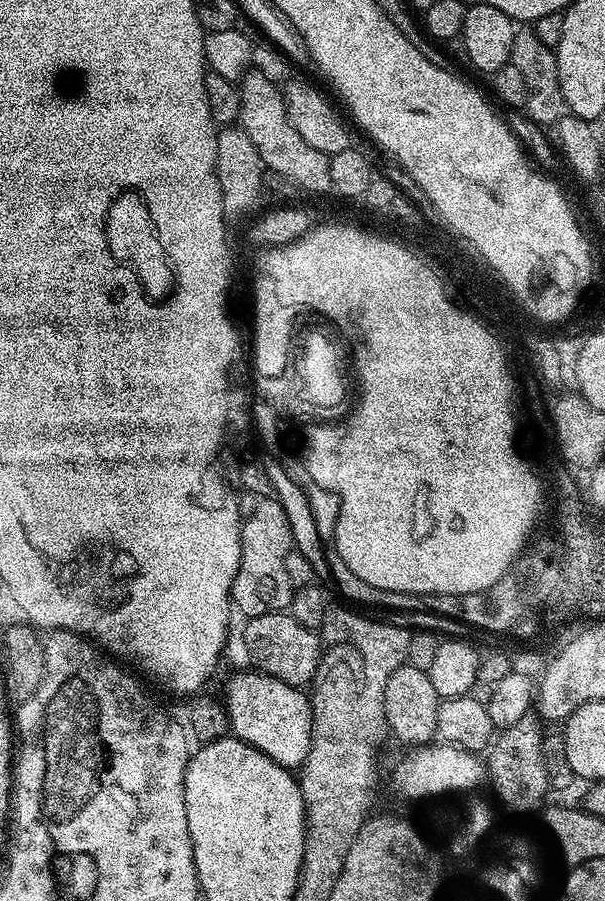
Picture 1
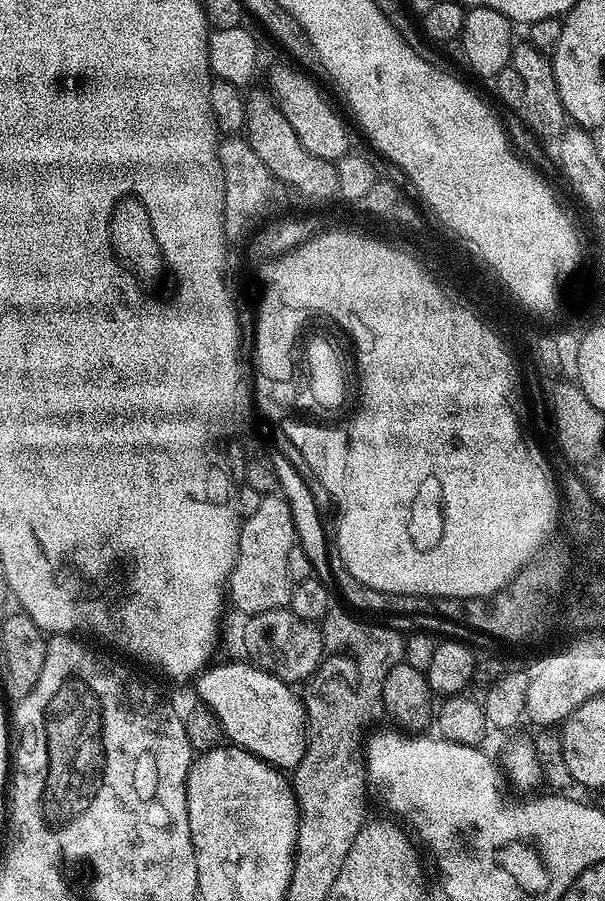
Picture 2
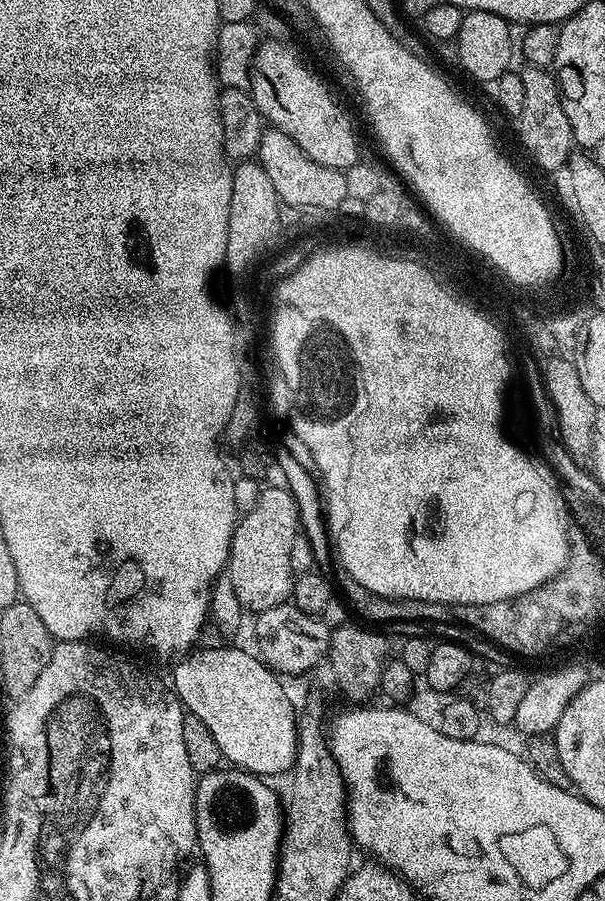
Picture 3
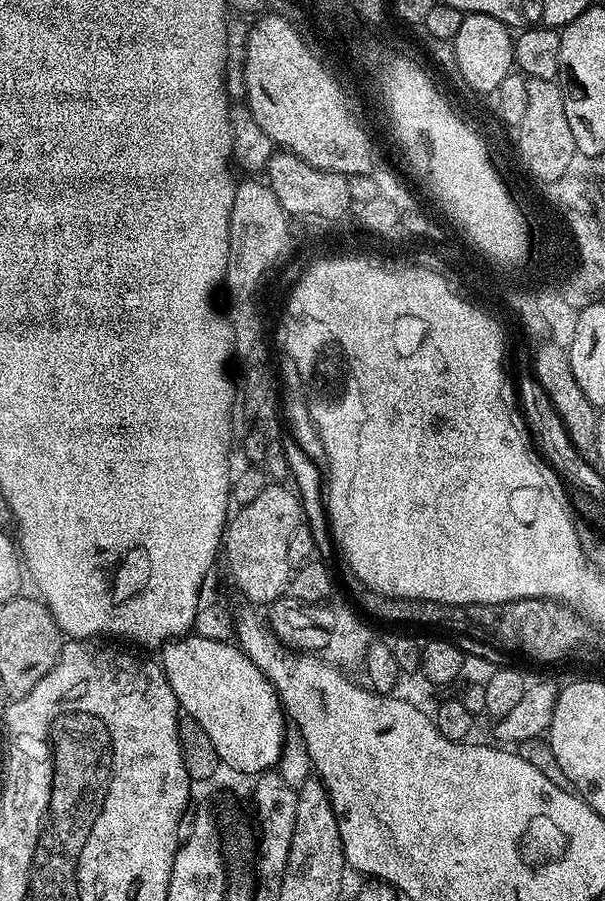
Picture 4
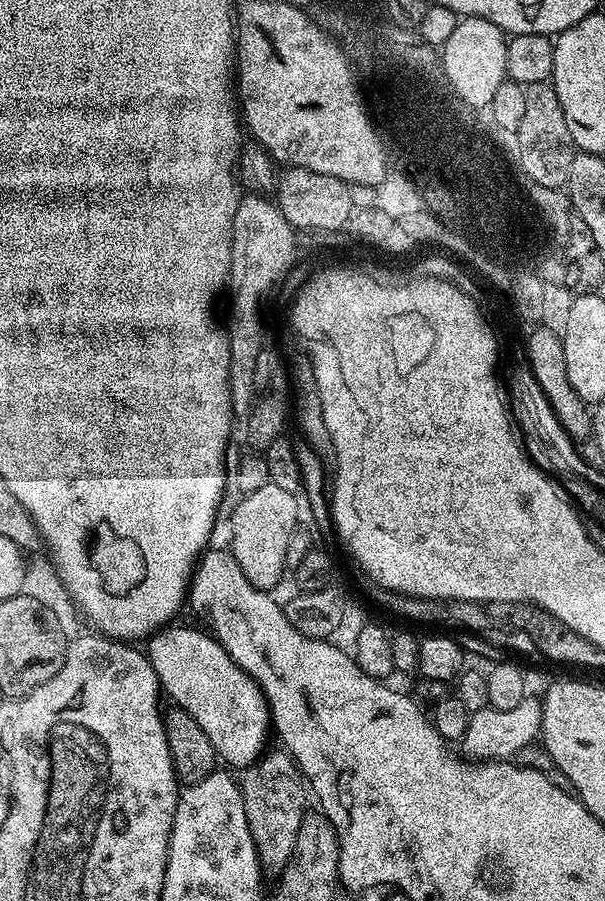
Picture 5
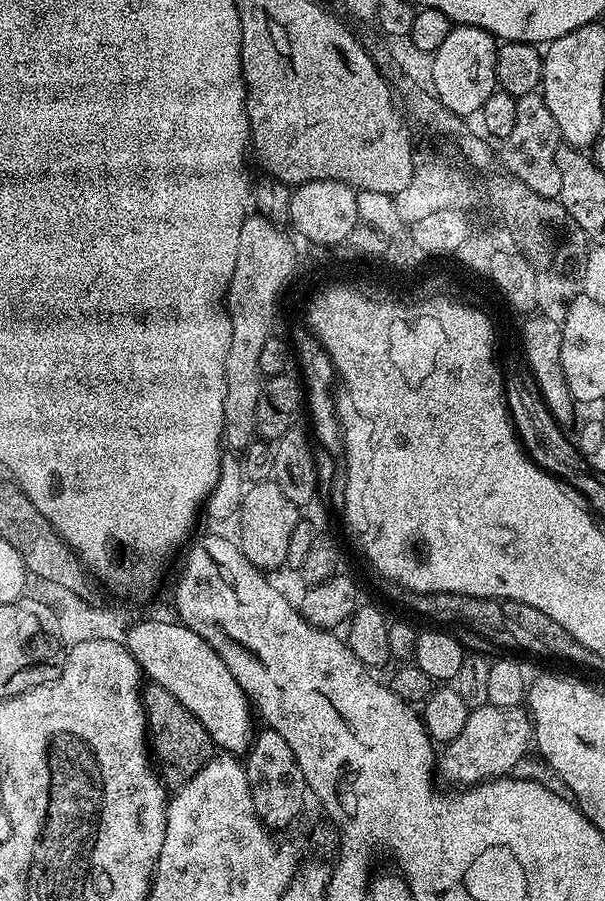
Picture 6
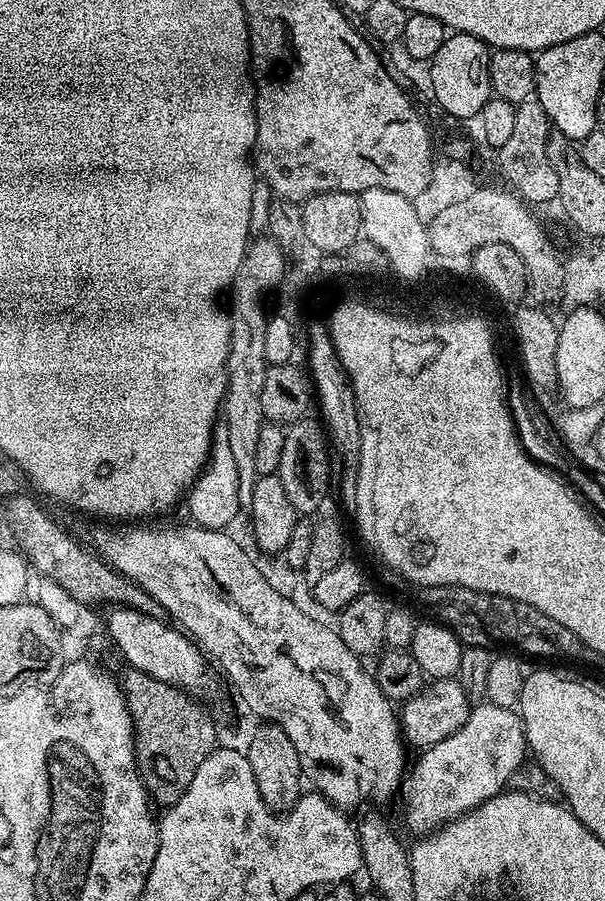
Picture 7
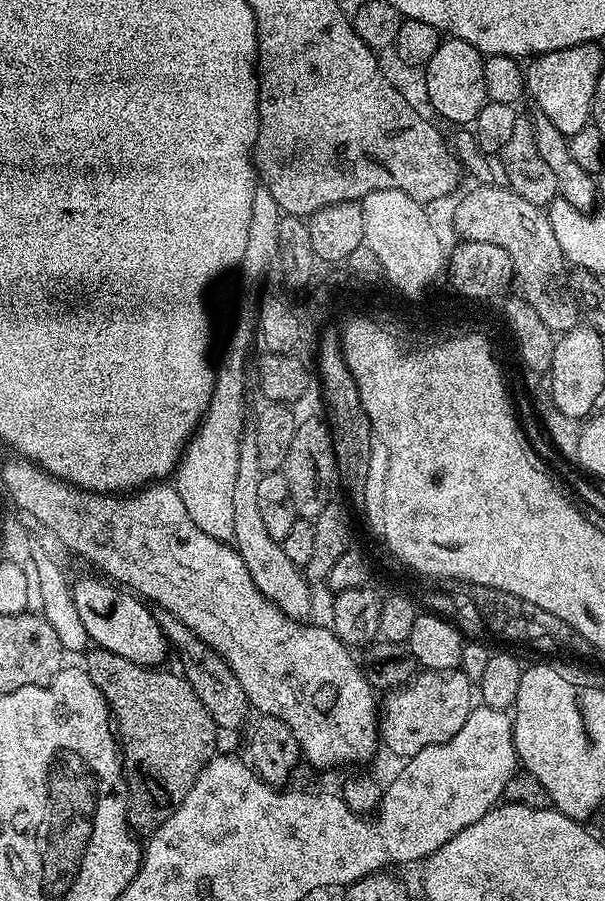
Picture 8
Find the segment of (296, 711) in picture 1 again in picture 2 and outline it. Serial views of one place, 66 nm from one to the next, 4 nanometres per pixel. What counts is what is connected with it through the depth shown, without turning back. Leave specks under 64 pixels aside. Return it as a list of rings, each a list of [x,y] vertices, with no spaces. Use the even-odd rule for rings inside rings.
[[[251,662],[244,664],[216,664],[205,667],[195,677],[195,695],[218,718],[220,731],[228,736],[237,748],[244,748],[258,759],[266,761],[273,768],[294,770],[298,762],[302,762],[302,754],[308,745],[308,725],[304,715],[304,705],[301,697],[296,697],[287,683],[281,681],[270,672],[264,672]]]

